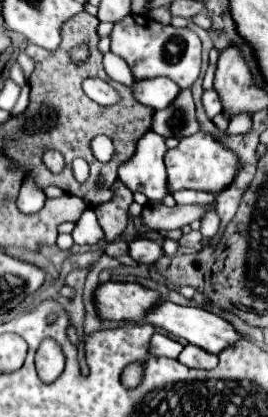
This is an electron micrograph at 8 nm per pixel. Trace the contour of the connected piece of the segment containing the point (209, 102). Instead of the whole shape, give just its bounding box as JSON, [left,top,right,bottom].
[203,89,221,119]

